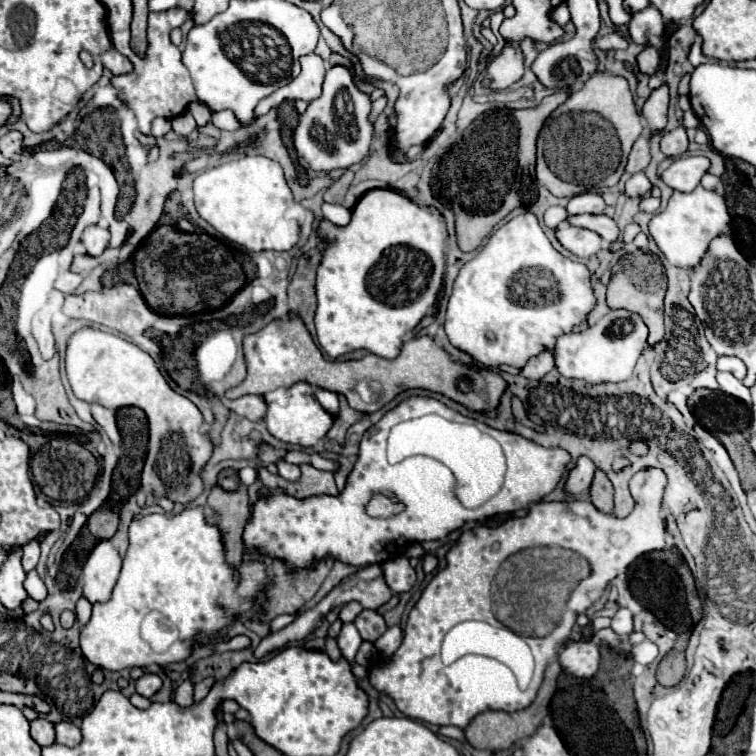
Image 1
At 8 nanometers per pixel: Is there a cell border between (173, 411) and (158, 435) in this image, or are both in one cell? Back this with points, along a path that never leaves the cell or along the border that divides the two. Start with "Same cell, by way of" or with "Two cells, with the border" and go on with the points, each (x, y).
Same cell, by way of (160, 417)

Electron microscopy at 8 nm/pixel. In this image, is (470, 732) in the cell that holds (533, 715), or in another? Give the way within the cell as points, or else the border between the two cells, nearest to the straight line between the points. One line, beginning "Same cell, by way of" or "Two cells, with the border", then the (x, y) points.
Same cell, by way of (501, 728)

